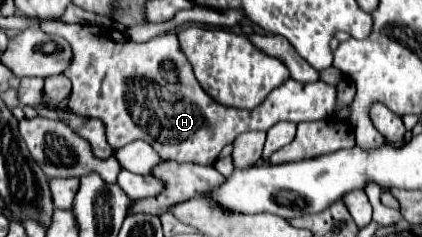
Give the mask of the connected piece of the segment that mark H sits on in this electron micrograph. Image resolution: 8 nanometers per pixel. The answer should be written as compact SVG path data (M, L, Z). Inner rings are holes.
M41 22L41 30L47 34L63 36L73 46L73 64L69 66L69 70L65 70L65 76L69 76L73 82L71 100L67 104L69 110L85 118L101 118L105 122L107 140L113 150L119 150L133 140L145 140L163 160L175 160L163 162L153 168L153 174L165 180L165 192L161 192L161 196L135 202L129 214L149 212L159 216L169 208L169 204L177 204L181 200L189 200L219 188L225 182L225 176L213 166L197 164L213 164L221 148L225 144L231 144L243 132L269 130L275 124L267 132L267 142L263 150L263 160L267 162L275 150L295 138L295 128L299 122L323 120L335 114L337 88L323 80L307 84L293 78L285 80L285 84L277 86L253 110L223 106L201 88L189 60L179 48L175 34L161 34L149 42L135 44L131 40L125 40L123 32L119 32L117 28L101 28L91 24Z

